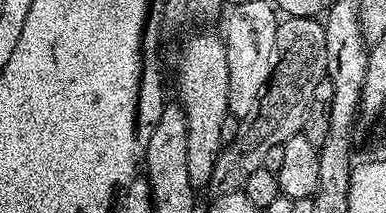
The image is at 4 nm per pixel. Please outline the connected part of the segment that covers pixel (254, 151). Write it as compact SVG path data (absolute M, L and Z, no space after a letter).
M291 16L277 25L277 58L273 77L261 93L257 111L242 123L235 142L222 147L213 171L214 193L244 189L247 177L263 168L263 157L273 147L285 144L287 138L298 135L305 127L307 110L315 94L315 86L326 79L327 34L320 19L311 16Z

